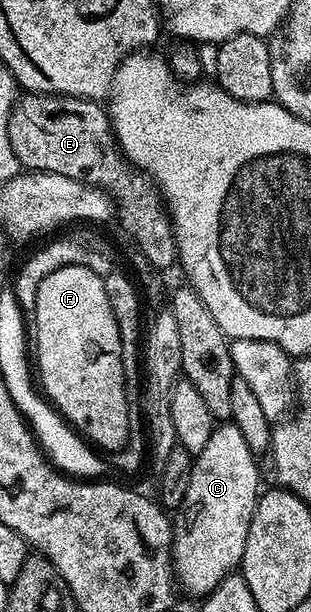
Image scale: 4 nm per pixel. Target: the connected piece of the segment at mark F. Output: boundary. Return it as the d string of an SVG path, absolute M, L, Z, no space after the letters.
M62 266L42 278L36 291L34 307L34 364L38 369L38 384L43 395L89 444L108 454L120 451L128 442L130 405L124 385L118 322L114 318L114 310L110 310L110 298L106 298L104 277L94 274L94 270L86 266Z

